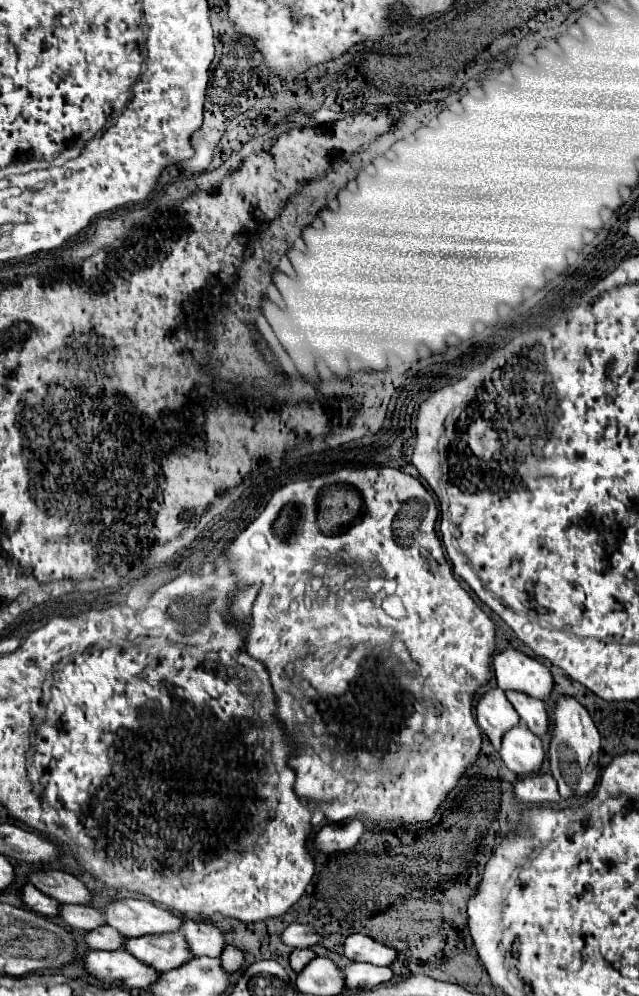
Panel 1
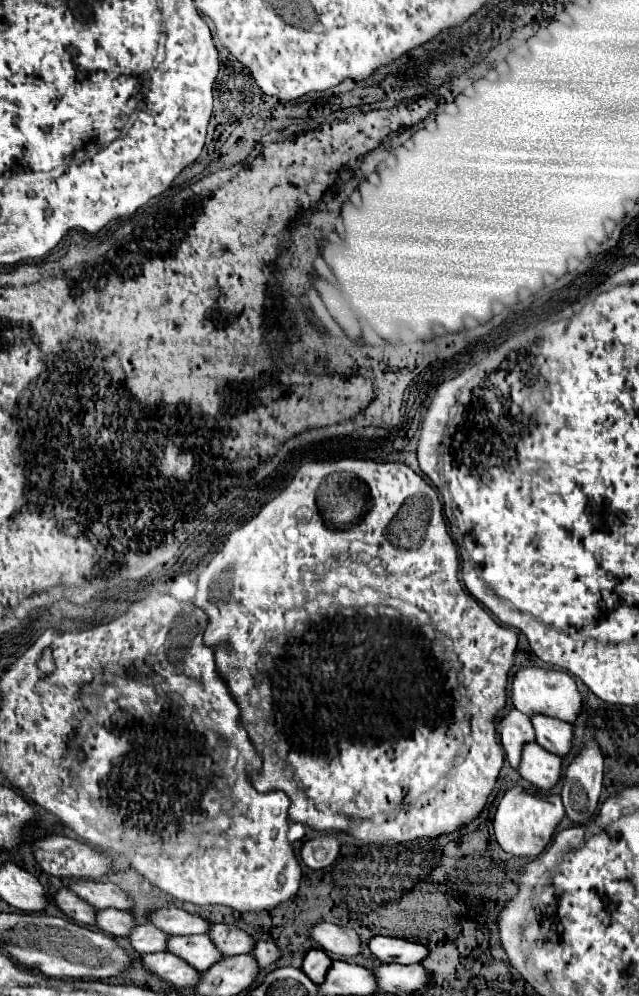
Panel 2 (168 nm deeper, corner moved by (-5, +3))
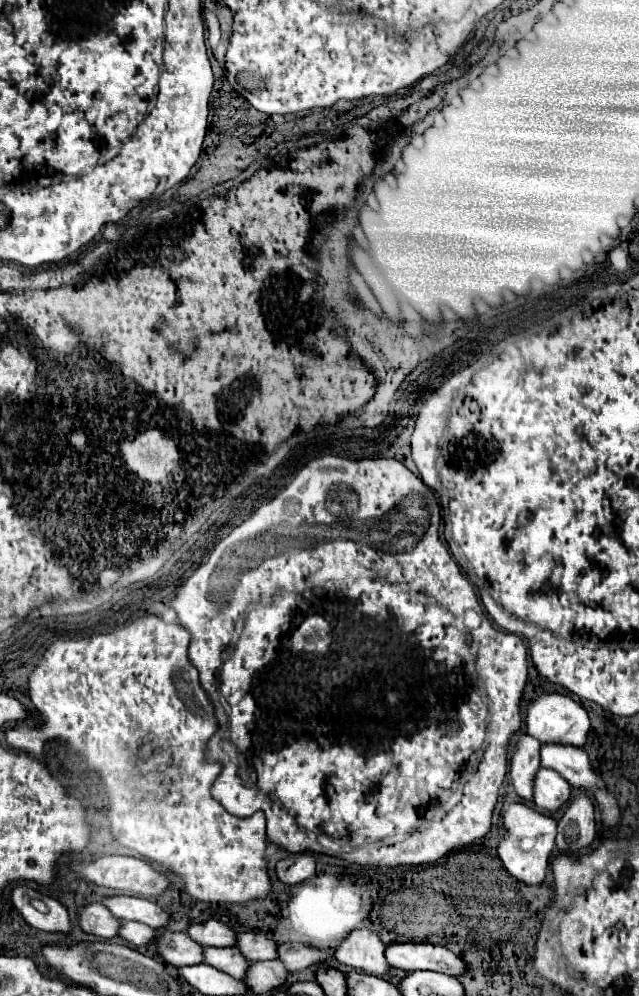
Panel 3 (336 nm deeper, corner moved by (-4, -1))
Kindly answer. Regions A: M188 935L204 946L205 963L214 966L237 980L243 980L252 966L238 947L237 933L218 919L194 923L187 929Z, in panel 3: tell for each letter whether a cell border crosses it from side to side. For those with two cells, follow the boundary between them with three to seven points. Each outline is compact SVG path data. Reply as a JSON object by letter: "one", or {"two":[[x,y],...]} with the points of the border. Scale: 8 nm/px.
{"A":{"two":[[204,947],[220,946],[235,947]]}}

